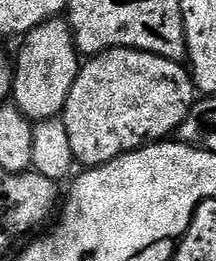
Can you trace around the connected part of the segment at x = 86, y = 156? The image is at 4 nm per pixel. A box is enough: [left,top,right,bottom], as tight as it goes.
[62,48,198,168]

